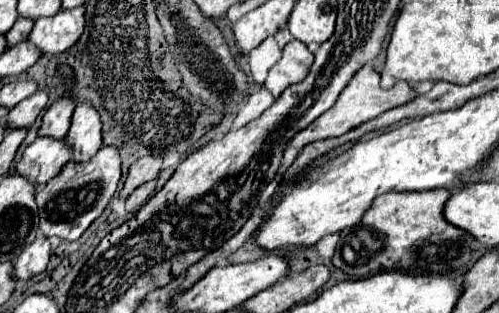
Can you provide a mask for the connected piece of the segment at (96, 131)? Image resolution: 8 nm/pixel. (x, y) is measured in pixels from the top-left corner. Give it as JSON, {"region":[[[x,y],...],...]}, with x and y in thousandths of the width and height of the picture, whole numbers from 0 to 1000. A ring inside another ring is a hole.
{"region":[[[166,323],[162,335],[154,335],[134,444],[150,476],[150,489],[142,502],[146,514],[174,514],[202,476],[206,393],[202,393],[202,367],[186,342],[186,329]]]}

